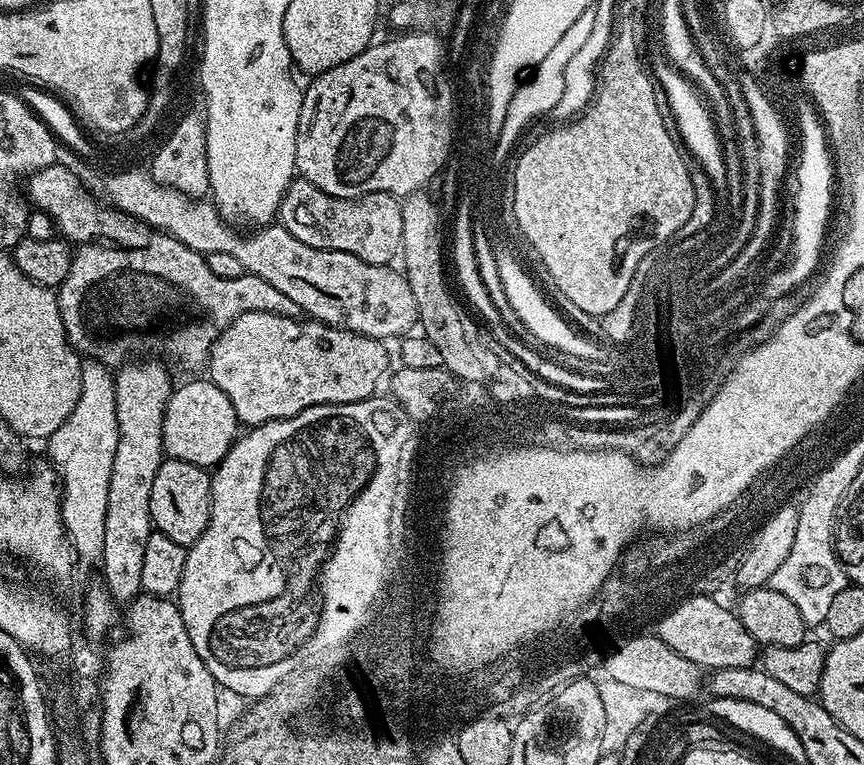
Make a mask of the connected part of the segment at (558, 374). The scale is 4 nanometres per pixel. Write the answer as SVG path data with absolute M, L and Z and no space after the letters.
M460 218L460 232L454 228L450 232L450 256L460 256L460 260L450 260L451 267L456 271L456 280L460 283L460 288L464 291L466 299L472 303L471 311L486 325L487 331L491 333L492 338L506 348L523 366L526 366L540 380L554 387L564 388L567 392L581 392L582 394L594 394L595 392L605 391L606 384L603 380L595 380L594 378L586 378L585 376L575 376L570 374L570 370L566 370L562 366L557 366L555 362L550 362L550 358L544 356L543 351L539 347L532 347L522 342L507 328L506 322L502 318L502 314L498 312L498 307L494 306L491 301L490 294L486 292L486 285L482 280L482 274L479 272L478 262L475 260L474 238L471 234L471 226L468 220Z

